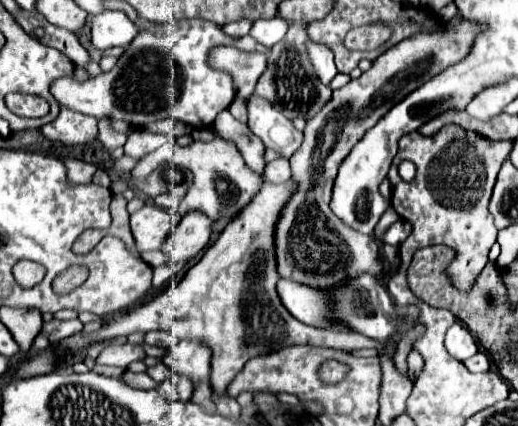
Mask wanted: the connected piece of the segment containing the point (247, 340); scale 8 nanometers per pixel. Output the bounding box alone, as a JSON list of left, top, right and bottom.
[59,178,381,392]

